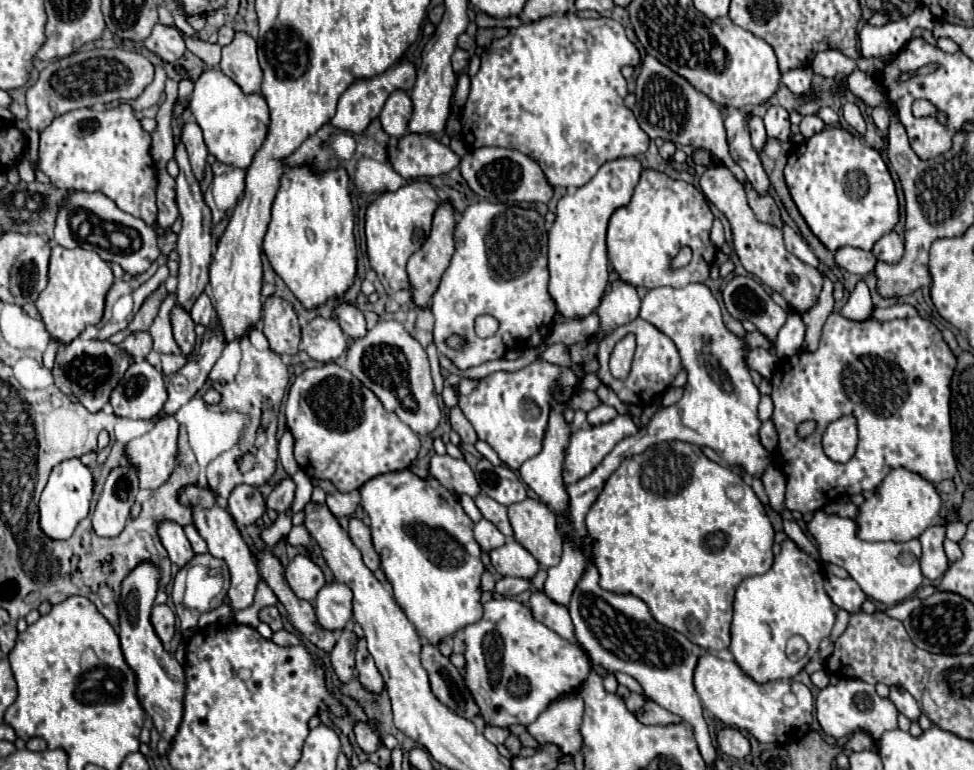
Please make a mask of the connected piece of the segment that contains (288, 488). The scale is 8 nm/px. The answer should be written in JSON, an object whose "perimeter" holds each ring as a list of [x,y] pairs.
{"perimeter":[[[291,478],[283,480],[269,496],[267,496],[267,508],[273,508],[275,512],[285,512],[295,496],[295,484]]]}

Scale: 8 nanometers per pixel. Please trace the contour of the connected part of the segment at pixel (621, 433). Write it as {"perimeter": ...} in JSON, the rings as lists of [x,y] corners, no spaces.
{"perimeter":[[[621,414],[611,422],[601,426],[587,426],[573,430],[569,436],[569,444],[565,448],[563,462],[563,482],[573,484],[587,474],[613,450],[613,446],[625,436],[637,434],[639,426],[629,414]]]}

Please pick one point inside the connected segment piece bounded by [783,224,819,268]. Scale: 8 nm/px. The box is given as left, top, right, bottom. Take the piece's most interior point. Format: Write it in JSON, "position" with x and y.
{"position":[795,245]}

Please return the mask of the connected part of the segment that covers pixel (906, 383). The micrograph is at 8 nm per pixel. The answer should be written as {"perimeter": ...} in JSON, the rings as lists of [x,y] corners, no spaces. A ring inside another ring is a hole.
{"perimeter":[[[831,314],[823,326],[819,348],[815,352],[801,350],[791,358],[781,360],[771,378],[771,400],[775,404],[771,420],[779,436],[777,456],[783,464],[779,468],[787,478],[785,508],[789,512],[797,510],[805,514],[821,510],[825,504],[835,502],[847,494],[871,492],[881,484],[887,472],[897,466],[919,472],[933,484],[945,478],[953,478],[957,474],[957,464],[953,456],[949,386],[955,362],[955,354],[945,344],[939,328],[921,316],[891,322],[877,322],[873,318],[853,322],[839,314]],[[845,414],[853,414],[857,418],[859,444],[857,454],[847,464],[837,464],[823,454],[821,436],[829,422]],[[807,420],[813,420],[817,428],[813,434],[799,438],[797,428]]]}

